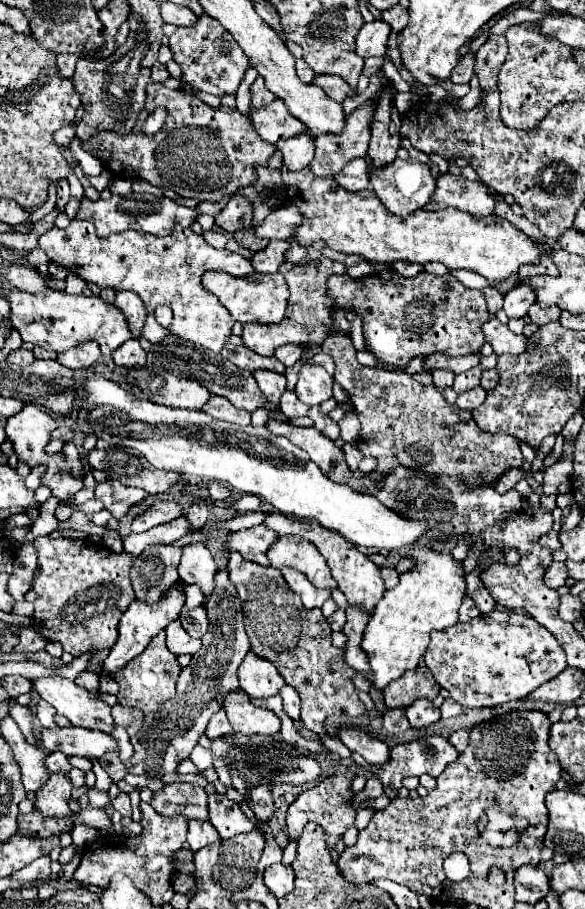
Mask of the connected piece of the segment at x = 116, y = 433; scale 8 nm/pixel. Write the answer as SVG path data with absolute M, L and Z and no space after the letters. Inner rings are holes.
M98 374L86 380L88 400L80 408L78 428L82 434L94 434L114 446L134 448L162 470L178 474L194 474L232 486L238 492L254 494L276 512L296 518L312 518L328 530L342 534L346 540L378 550L400 550L426 536L428 524L402 518L386 508L372 494L356 492L346 484L332 482L308 458L304 450L288 438L272 434L266 426L238 426L214 420L206 412L178 410L140 400ZM90 412L90 414L82 414ZM214 424L214 426L212 426Z

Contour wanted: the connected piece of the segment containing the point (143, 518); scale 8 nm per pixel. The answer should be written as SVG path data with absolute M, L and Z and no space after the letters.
M156 500L146 512L142 512L140 516L134 518L132 532L146 532L156 524L172 522L174 518L180 518L182 514L184 512L182 512L180 504L176 504L174 500Z

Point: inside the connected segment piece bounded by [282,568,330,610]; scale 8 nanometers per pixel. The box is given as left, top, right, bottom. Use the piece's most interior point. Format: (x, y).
(312, 597)

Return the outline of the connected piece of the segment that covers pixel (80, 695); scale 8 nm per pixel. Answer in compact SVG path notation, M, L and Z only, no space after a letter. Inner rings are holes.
M40 678L34 680L34 688L46 702L56 708L58 714L66 716L72 726L100 730L106 734L112 734L116 728L116 722L110 716L110 706L96 698L96 694L76 686L66 678Z

